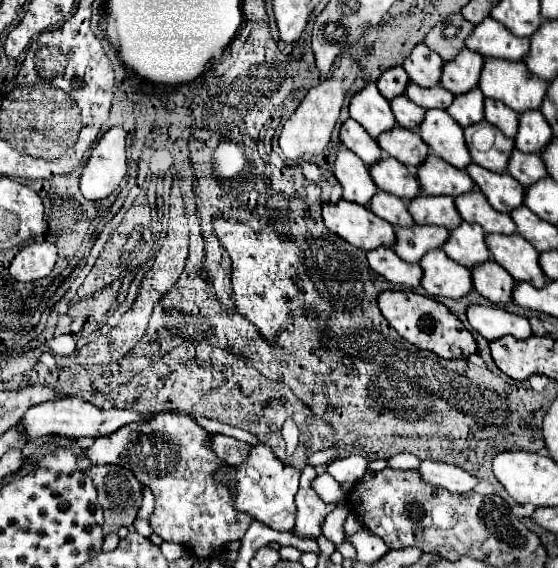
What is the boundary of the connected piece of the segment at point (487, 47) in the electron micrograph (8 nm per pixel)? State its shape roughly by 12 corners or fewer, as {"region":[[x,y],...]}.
{"region":[[485,18],[465,46],[487,58],[521,60],[529,38],[517,38],[501,22]]}

